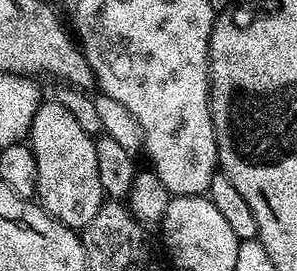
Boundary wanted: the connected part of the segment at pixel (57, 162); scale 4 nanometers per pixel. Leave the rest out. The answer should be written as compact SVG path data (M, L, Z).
M56 99L44 100L31 124L29 144L37 159L38 204L50 217L81 231L97 215L105 194L97 175L96 138L86 133L73 115Z

